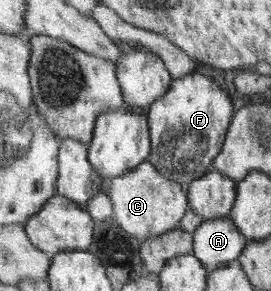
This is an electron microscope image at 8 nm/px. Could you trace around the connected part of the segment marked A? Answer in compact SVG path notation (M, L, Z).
M230 214L220 219L206 219L194 232L193 254L211 272L239 259L248 241Z

